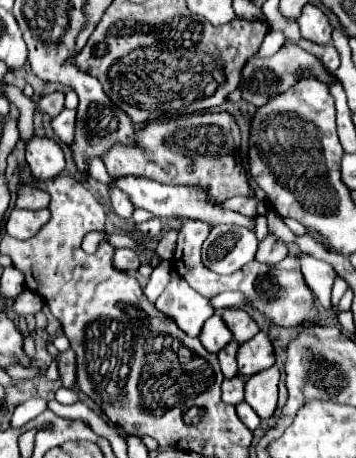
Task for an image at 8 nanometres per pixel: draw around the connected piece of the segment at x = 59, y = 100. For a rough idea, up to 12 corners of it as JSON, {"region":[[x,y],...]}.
{"region":[[54,91],[36,103],[38,111],[56,117],[64,109],[64,93]]}

